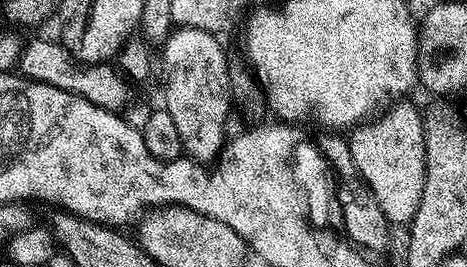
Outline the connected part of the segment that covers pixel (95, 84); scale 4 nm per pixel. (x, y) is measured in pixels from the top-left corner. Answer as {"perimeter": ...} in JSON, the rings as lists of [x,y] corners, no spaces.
{"perimeter":[[[34,40],[27,48],[21,49],[16,68],[25,79],[68,90],[109,112],[118,112],[127,105],[127,83],[113,63],[83,64],[66,49],[65,44],[54,40]]]}

